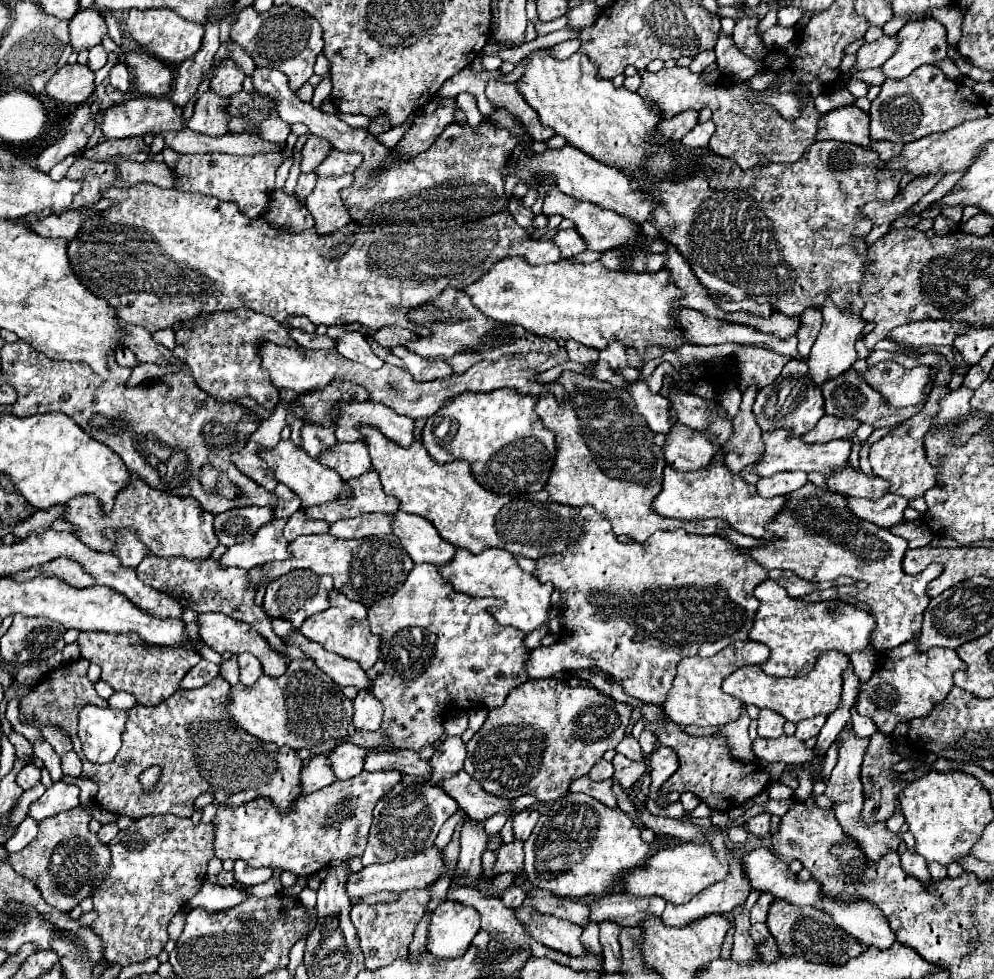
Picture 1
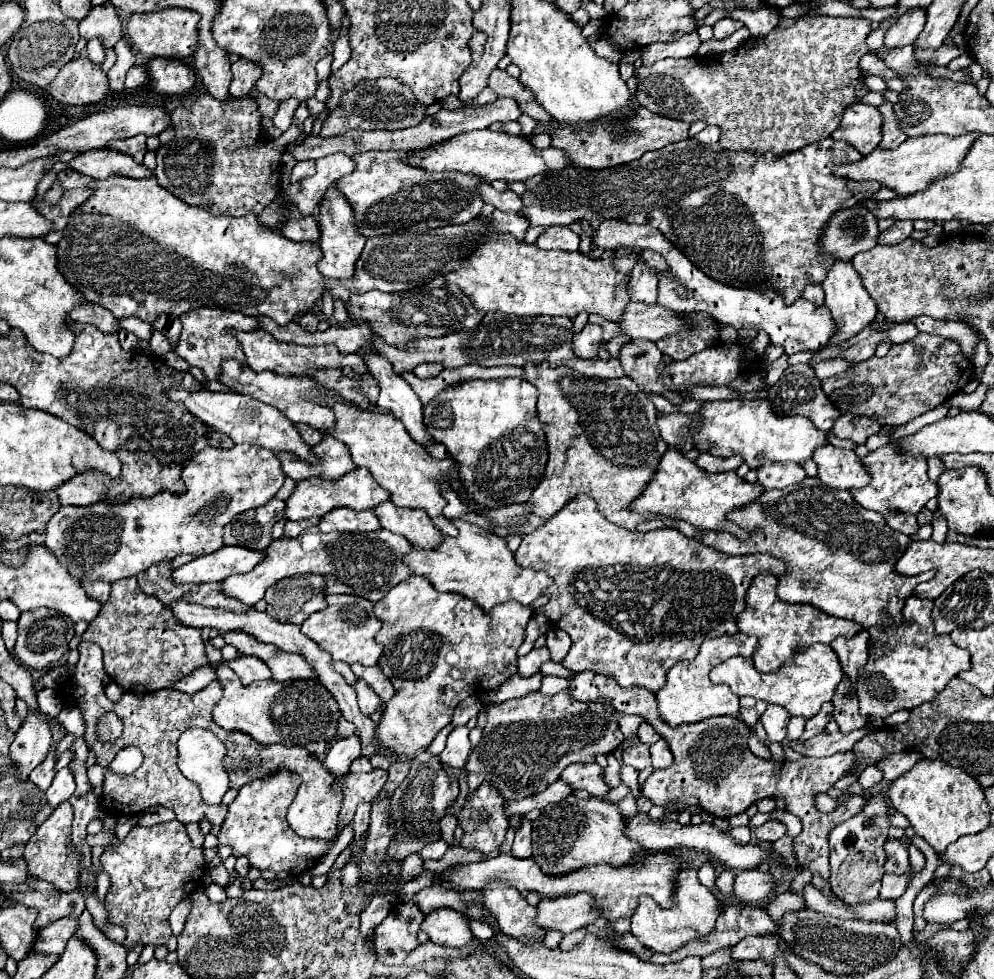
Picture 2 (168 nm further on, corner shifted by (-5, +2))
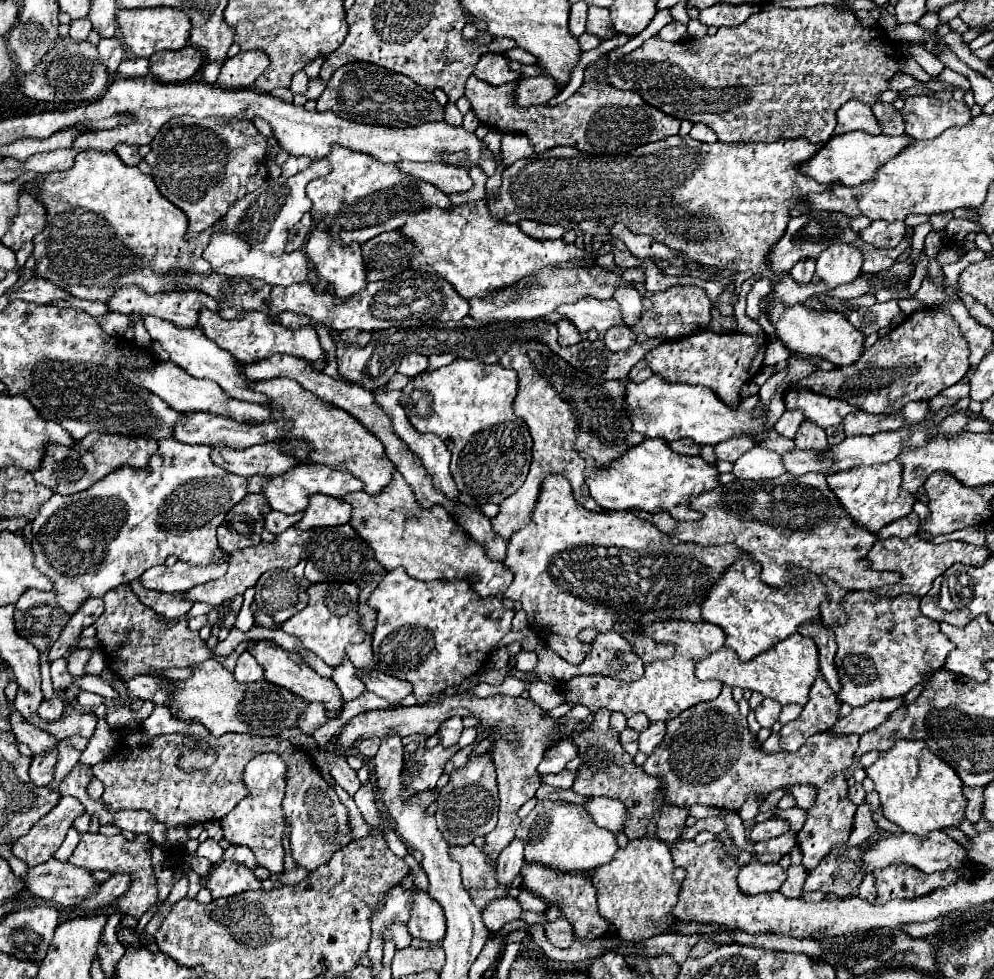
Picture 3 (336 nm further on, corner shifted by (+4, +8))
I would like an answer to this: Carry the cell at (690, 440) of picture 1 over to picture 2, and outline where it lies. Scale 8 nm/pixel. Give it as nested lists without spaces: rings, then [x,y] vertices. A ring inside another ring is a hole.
[[[699,450],[699,456],[695,458],[695,464],[707,472],[727,472],[727,470],[737,470],[743,460],[741,456],[731,456],[731,458],[719,458],[719,456],[713,456],[711,452],[701,452]]]

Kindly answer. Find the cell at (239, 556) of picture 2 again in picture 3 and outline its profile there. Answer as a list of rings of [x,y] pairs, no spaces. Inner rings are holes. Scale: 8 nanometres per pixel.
[[[228,554],[222,558],[222,562],[216,562],[214,566],[204,566],[204,568],[196,568],[196,566],[186,566],[184,562],[176,562],[174,566],[154,566],[150,570],[146,570],[142,576],[140,576],[140,582],[144,588],[148,590],[158,590],[158,592],[186,592],[198,584],[204,584],[204,582],[210,582],[214,578],[220,578],[224,572],[226,572],[226,558]]]

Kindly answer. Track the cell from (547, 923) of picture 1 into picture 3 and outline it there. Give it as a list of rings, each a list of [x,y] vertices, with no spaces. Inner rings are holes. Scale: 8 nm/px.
[[[474,844],[450,846],[450,858],[462,866],[462,884],[478,908],[486,908],[492,900],[508,896],[508,888],[498,886],[496,870]]]

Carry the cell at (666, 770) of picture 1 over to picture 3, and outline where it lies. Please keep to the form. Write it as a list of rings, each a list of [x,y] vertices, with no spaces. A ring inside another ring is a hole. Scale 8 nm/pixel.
[[[652,722],[644,732],[640,732],[640,752],[650,754],[664,738],[666,724],[664,722]]]

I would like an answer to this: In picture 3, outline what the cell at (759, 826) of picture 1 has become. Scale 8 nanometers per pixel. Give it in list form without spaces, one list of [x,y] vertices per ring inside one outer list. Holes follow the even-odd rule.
[[[770,818],[762,824],[754,824],[754,828],[748,832],[748,838],[752,842],[764,842],[764,840],[770,840],[770,838],[776,838],[784,832],[790,830],[790,824],[786,820],[780,820],[780,818]]]

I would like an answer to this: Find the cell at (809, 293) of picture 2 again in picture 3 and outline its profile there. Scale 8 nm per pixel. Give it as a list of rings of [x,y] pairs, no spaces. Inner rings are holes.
[[[806,258],[794,264],[794,268],[790,270],[790,276],[796,282],[810,282],[814,276],[814,258]]]

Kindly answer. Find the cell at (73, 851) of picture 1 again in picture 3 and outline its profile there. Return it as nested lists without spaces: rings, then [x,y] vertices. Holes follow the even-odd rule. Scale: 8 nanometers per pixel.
[[[62,796],[58,806],[50,814],[46,814],[46,818],[38,820],[26,836],[14,842],[12,854],[24,860],[28,866],[48,862],[64,842],[68,828],[74,824],[80,812],[86,812],[80,800],[72,796]]]

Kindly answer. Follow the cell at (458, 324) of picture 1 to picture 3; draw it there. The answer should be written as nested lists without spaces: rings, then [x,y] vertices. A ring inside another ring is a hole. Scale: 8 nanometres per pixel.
[[[410,270],[396,274],[388,280],[370,282],[362,294],[354,294],[350,302],[334,302],[328,292],[316,294],[308,282],[292,284],[292,286],[272,286],[270,292],[270,312],[296,312],[298,316],[308,316],[312,324],[324,324],[332,332],[342,330],[358,330],[358,332],[376,332],[388,330],[396,326],[410,326],[410,324],[430,324],[430,322],[448,322],[448,320],[462,320],[468,316],[468,300],[464,300],[450,282],[446,282],[440,274],[430,274],[422,270]]]

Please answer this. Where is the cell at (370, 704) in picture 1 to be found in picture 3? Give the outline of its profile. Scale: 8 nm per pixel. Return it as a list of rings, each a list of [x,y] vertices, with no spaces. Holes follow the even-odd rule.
[[[346,658],[342,660],[342,664],[338,668],[334,668],[332,680],[338,686],[338,690],[342,692],[344,702],[350,702],[350,700],[358,698],[366,690],[364,682],[358,678],[354,666],[350,666],[350,662],[346,662]]]

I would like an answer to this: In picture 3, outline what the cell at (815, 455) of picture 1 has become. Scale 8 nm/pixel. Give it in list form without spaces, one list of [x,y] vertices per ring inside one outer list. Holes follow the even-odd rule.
[[[652,374],[644,382],[634,382],[630,378],[624,380],[624,402],[626,416],[632,424],[632,430],[646,438],[666,438],[668,442],[678,438],[692,438],[698,444],[718,444],[732,436],[748,434],[754,430],[756,442],[766,438],[768,430],[762,428],[764,416],[754,418],[752,408],[758,404],[758,396],[742,398],[736,410],[730,410],[718,402],[718,396],[706,386],[692,386],[684,382],[666,382],[662,376]]]

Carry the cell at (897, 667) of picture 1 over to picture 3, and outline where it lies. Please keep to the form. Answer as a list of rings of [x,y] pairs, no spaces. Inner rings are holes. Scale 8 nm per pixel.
[[[848,592],[842,598],[842,608],[848,616],[846,624],[836,626],[836,642],[838,652],[834,656],[834,666],[838,670],[840,678],[840,692],[838,698],[852,708],[864,706],[870,700],[882,700],[882,698],[896,698],[904,696],[914,688],[922,678],[942,668],[946,656],[954,650],[954,644],[940,632],[940,624],[920,614],[920,600],[910,598],[910,594],[902,594],[898,598],[882,598],[872,592]]]

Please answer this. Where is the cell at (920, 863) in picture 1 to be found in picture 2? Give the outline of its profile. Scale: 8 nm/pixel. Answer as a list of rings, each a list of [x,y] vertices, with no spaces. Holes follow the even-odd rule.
[[[911,870],[909,874],[889,874],[887,872],[881,880],[881,894],[879,896],[889,898],[889,900],[899,898],[905,892],[905,888],[909,886],[913,876],[915,876],[915,870]]]

